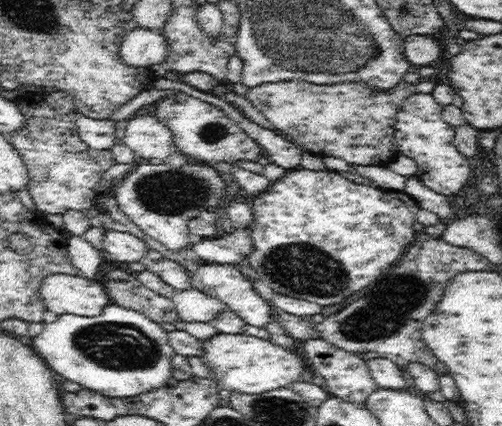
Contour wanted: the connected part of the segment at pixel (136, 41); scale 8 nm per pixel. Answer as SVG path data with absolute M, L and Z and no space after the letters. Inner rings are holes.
M137 27L124 35L120 43L120 56L130 66L162 70L168 49L168 40L162 31Z

